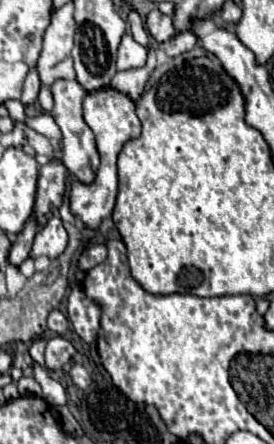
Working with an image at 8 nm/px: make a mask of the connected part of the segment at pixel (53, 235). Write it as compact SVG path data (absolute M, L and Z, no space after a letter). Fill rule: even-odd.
M50 218L36 234L32 250L30 250L30 258L38 258L38 256L46 256L46 258L58 258L64 248L68 244L68 234L62 226L60 218Z

